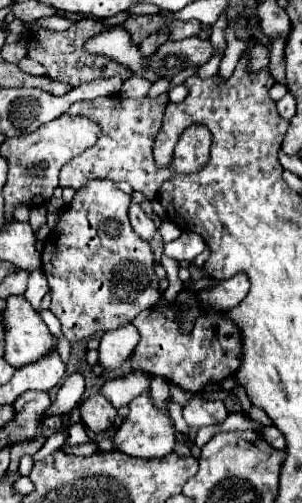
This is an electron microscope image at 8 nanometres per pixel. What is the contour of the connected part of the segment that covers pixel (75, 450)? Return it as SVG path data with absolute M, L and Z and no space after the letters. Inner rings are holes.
M89 441L85 444L80 444L76 446L70 446L65 443L61 449L65 451L65 453L73 454L76 456L87 457L92 455L94 452L98 450L98 446L95 442Z

